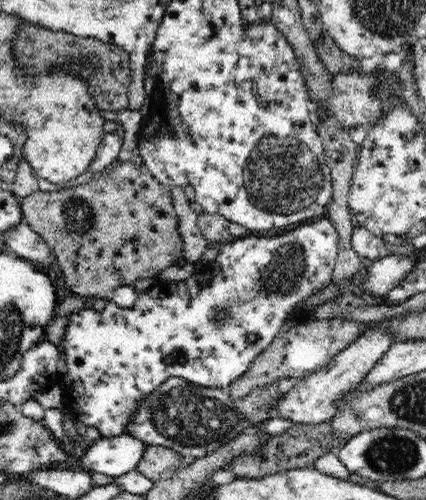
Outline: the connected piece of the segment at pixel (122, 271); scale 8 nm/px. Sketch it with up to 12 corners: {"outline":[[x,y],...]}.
{"outline":[[137,155],[23,197],[78,297],[181,264],[171,188]]}

